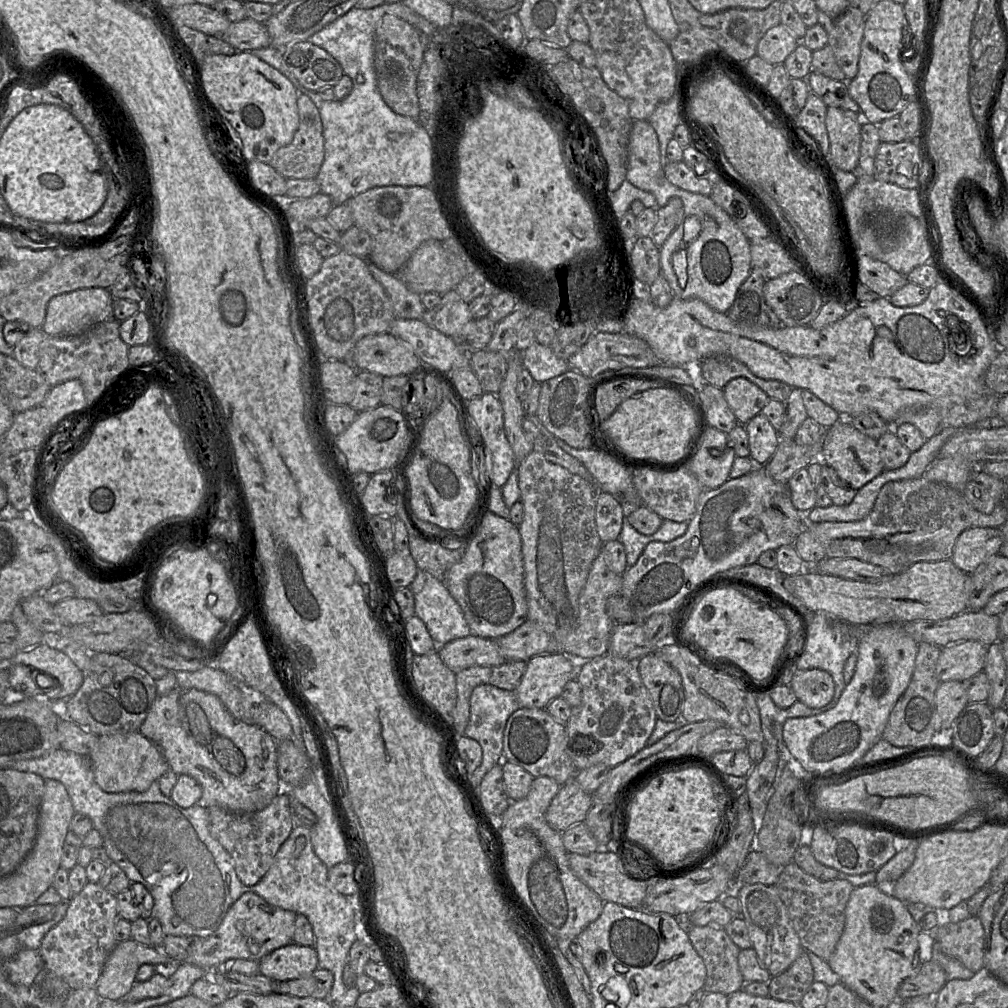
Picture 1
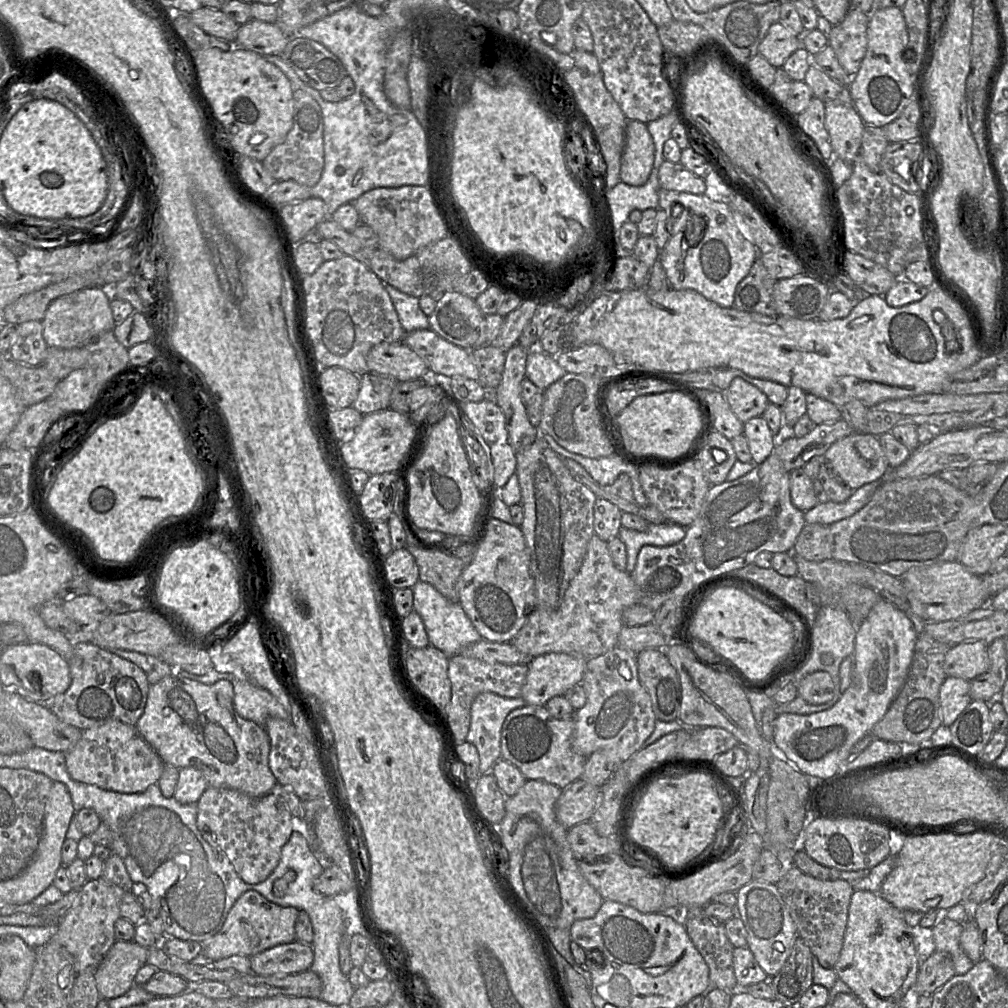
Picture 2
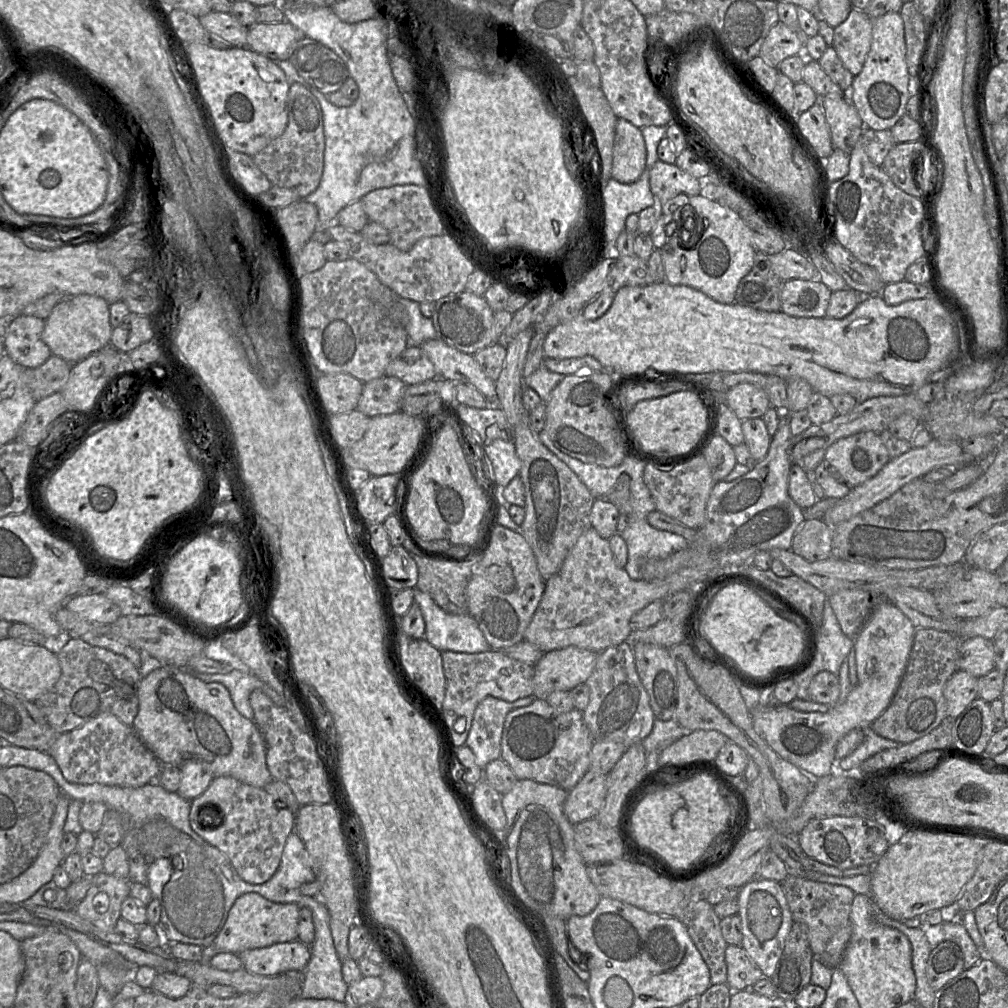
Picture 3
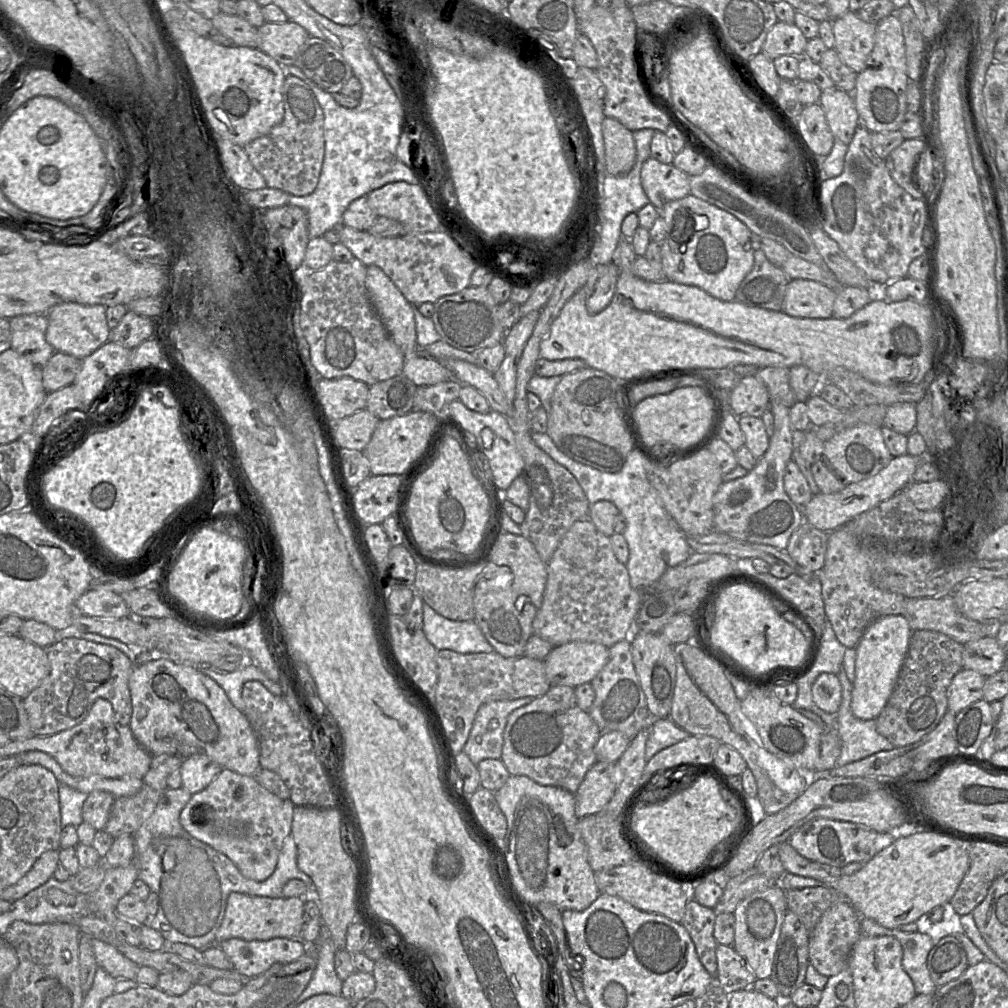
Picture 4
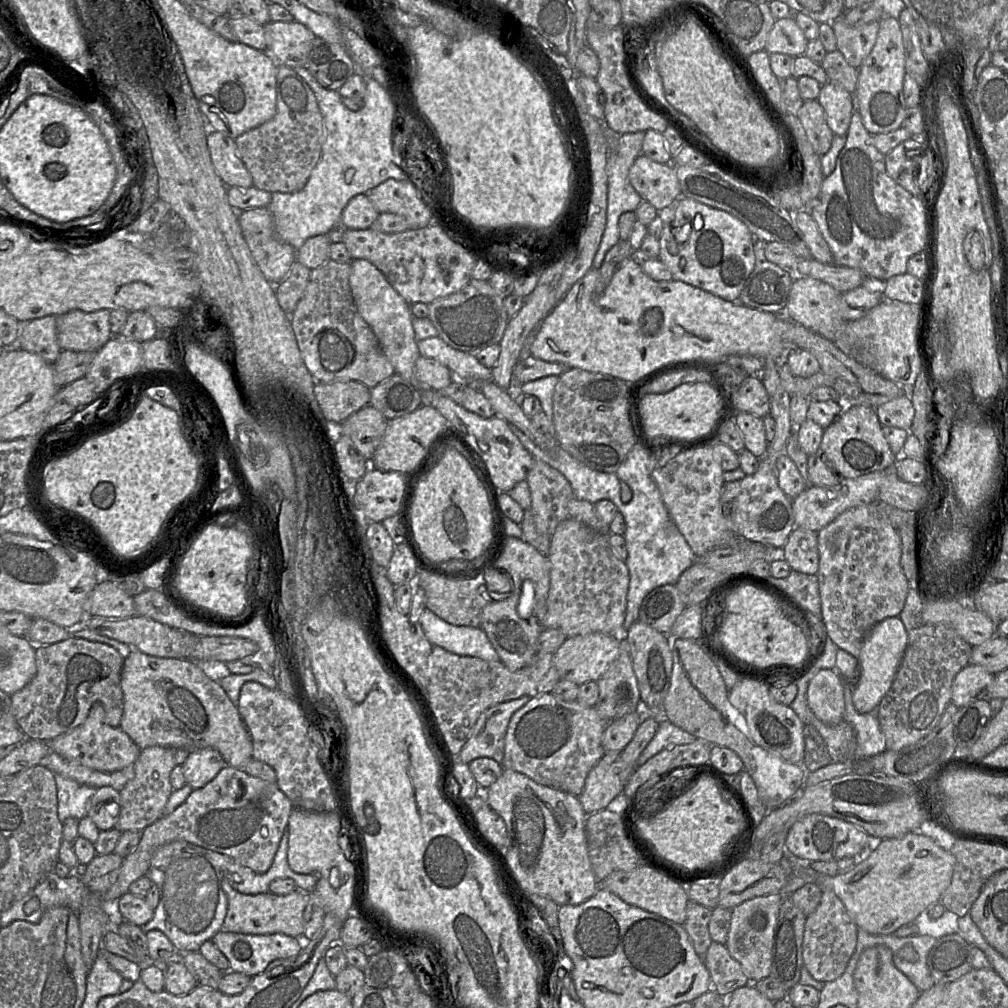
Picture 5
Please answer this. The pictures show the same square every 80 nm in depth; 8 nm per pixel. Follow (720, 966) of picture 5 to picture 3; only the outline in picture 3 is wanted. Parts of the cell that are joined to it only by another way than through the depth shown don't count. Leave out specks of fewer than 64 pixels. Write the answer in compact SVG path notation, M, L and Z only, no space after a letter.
M728 944L725 950L725 961L727 965L726 984L730 988L743 990L746 986L753 986L764 976L741 945Z

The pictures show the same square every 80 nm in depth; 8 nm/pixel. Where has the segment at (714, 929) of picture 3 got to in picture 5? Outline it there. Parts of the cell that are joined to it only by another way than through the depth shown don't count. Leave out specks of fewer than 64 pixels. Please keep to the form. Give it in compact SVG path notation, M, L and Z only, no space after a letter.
M688 900L686 906L686 921L683 927L687 931L694 950L704 961L707 950L712 943L708 930L712 909L705 907L693 900Z

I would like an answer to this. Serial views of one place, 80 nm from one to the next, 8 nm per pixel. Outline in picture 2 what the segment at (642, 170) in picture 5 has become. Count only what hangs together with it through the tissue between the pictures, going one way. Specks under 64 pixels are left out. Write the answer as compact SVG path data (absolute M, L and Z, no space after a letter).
M664 161L658 172L661 189L702 195L705 193L706 184L680 163Z

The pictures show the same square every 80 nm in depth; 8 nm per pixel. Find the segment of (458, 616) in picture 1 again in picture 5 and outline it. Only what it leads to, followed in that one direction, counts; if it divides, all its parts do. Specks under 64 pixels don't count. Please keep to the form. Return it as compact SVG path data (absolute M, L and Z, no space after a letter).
M425 608L419 621L425 637L433 646L459 656L498 662L500 657L485 631L480 627L452 625Z

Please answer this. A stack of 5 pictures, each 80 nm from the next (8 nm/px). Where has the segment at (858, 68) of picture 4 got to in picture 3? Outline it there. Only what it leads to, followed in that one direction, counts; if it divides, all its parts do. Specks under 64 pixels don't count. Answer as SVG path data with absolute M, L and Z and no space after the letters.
M853 7L846 20L834 28L832 47L854 76L862 71L870 51L872 29L873 19L869 14Z

